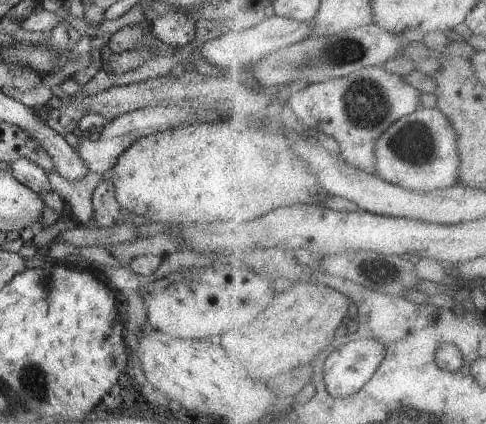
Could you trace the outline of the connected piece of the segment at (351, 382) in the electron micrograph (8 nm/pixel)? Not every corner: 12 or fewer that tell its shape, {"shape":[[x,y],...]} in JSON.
{"shape":[[380,338],[356,339],[326,361],[329,391],[358,394],[388,354]]}

